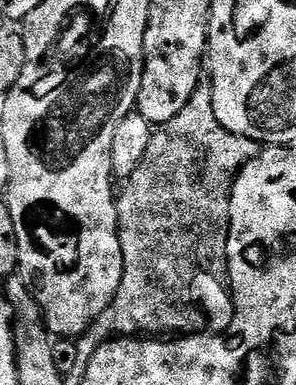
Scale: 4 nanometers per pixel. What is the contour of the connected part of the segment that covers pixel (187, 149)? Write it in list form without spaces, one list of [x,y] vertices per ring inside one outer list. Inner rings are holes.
[[[209,82],[198,84],[195,94],[191,94],[187,106],[183,106],[183,110],[179,110],[179,114],[175,114],[175,118],[171,118],[171,122],[160,125],[154,132],[157,133],[150,138],[149,145],[146,146],[145,157],[142,158],[141,165],[130,174],[125,189],[122,192],[120,189],[117,196],[117,228],[121,239],[123,258],[125,259],[125,273],[123,274],[123,282],[117,291],[117,296],[113,300],[113,305],[98,318],[97,323],[91,329],[93,344],[97,346],[106,343],[106,340],[112,336],[133,338],[138,334],[148,334],[153,338],[161,338],[166,334],[205,334],[210,330],[221,334],[233,323],[233,294],[230,285],[227,283],[229,274],[227,244],[229,242],[229,223],[231,222],[233,183],[237,181],[237,173],[241,171],[241,168],[247,166],[247,162],[251,162],[261,153],[263,150],[262,145],[251,138],[231,134],[231,130],[227,130],[223,126],[223,122],[219,122],[219,118],[215,118],[213,85]]]

